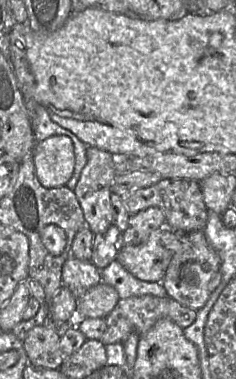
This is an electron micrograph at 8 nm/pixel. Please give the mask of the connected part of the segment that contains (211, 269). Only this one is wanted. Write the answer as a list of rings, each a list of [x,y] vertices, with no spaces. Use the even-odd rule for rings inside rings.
[[[204,231],[182,234],[181,247],[173,256],[162,280],[169,297],[196,311],[200,310],[211,295],[209,282],[220,269],[220,257],[208,242]]]

